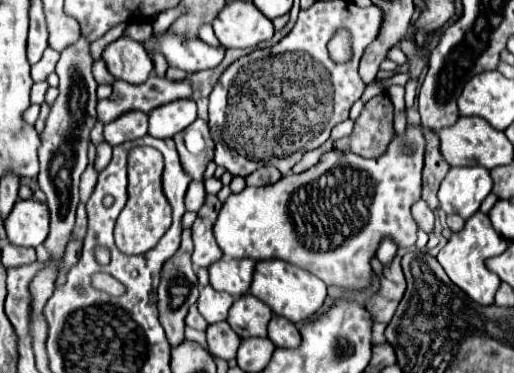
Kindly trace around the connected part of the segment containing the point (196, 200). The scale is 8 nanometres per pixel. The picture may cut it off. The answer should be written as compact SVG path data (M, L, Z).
M190 182L188 192L186 192L186 210L198 212L200 206L204 204L204 198L206 198L204 184L202 182Z

